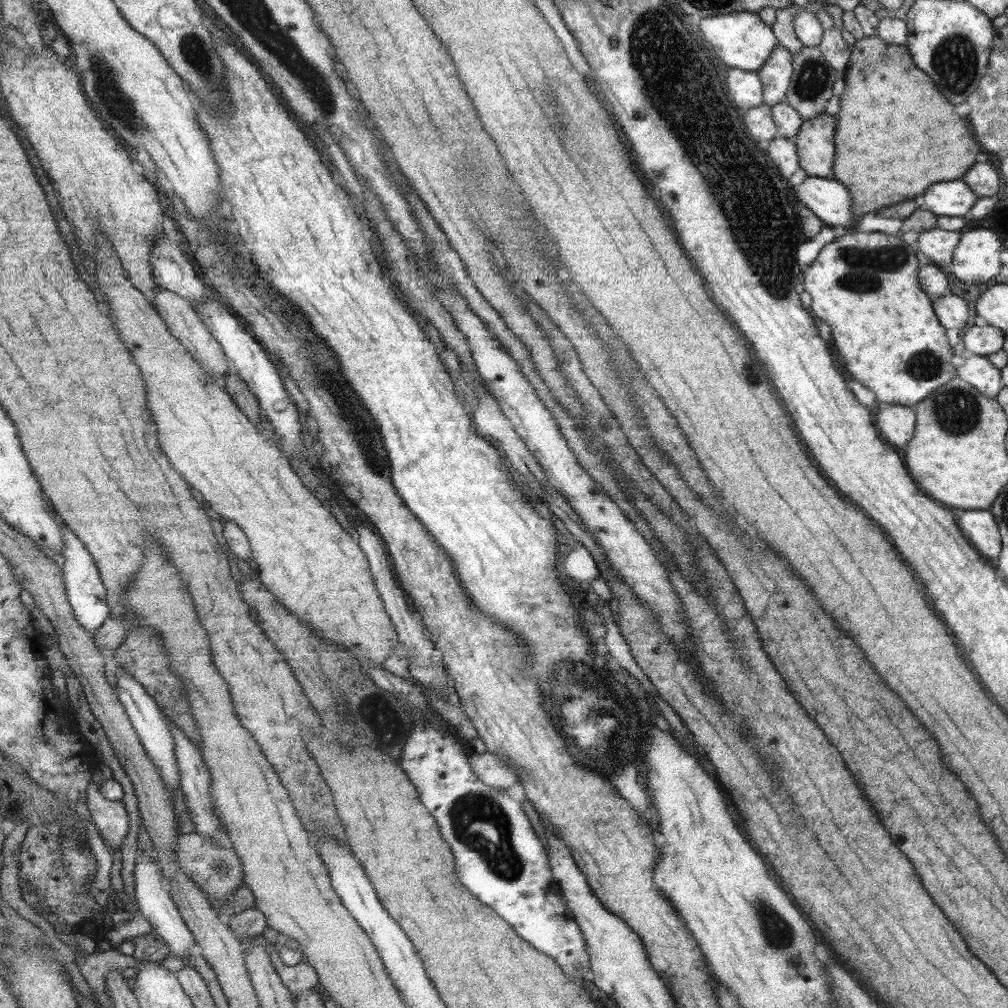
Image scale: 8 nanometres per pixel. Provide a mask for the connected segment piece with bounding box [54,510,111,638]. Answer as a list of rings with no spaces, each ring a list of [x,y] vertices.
[[[55,510],[54,513],[66,536],[66,550],[63,550],[64,562],[62,568],[64,570],[65,584],[70,603],[75,609],[79,624],[90,630],[96,638],[96,632],[111,616],[107,588],[101,579],[99,567],[95,565],[95,560],[93,560],[93,556],[89,553],[89,550],[83,546],[83,542],[75,536],[75,533],[71,532],[63,524],[64,520],[60,518],[60,515]]]

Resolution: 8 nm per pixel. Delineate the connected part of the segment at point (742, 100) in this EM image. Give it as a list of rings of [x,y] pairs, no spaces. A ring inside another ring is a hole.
[[[730,68],[725,73],[727,93],[739,112],[762,105],[762,82],[756,72],[743,72],[743,69]]]

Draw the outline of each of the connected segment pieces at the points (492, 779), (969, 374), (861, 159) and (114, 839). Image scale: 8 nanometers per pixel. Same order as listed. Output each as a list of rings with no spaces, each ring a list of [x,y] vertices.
[[[469,751],[468,756],[474,775],[483,784],[493,788],[493,790],[504,790],[504,788],[519,784],[516,776],[508,769],[508,766],[494,756],[494,754]]]
[[[969,356],[956,371],[961,380],[978,389],[983,396],[993,399],[1002,390],[1001,370],[995,368],[985,357]]]
[[[876,35],[864,36],[850,47],[850,60],[842,78],[845,86],[835,121],[833,168],[834,179],[851,192],[851,215],[855,218],[901,200],[911,200],[933,182],[959,178],[975,162],[975,154],[979,152],[967,122],[953,114],[953,106],[915,66],[906,45],[890,45]]]
[[[91,783],[87,788],[86,805],[93,822],[101,832],[104,842],[112,847],[111,850],[121,846],[121,840],[129,834],[129,812],[122,801],[109,800],[100,791],[97,784]]]

